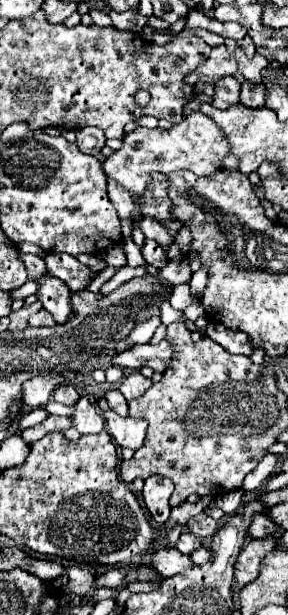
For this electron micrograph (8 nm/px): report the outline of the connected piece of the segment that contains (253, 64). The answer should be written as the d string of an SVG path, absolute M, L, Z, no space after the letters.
M238 47L236 49L236 57L238 57L238 71L240 71L240 75L246 79L246 81L250 81L252 85L258 85L262 79L260 79L260 71L268 65L268 61L262 57L262 55L254 55L254 59L250 59L250 57L246 57L244 55L244 51Z

